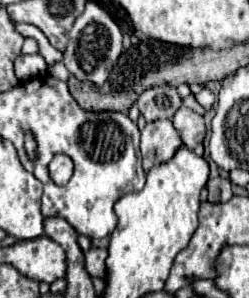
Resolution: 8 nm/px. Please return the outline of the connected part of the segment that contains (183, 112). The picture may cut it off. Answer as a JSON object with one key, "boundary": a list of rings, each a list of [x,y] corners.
{"boundary":[[[179,107],[171,121],[173,121],[173,127],[177,129],[181,141],[185,145],[189,145],[189,149],[195,149],[195,145],[203,141],[205,121],[203,121],[203,117],[199,113],[191,111],[189,107]]]}

